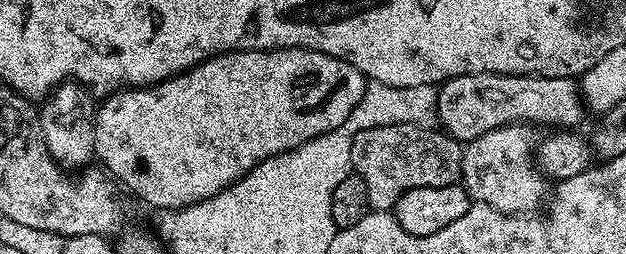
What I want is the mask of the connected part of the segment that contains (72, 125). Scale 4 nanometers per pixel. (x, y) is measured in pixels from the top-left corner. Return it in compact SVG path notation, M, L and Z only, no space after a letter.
M75 79L66 80L43 98L38 109L38 120L43 143L61 169L80 171L91 162L88 160L93 160L96 152L94 97L79 81Z

